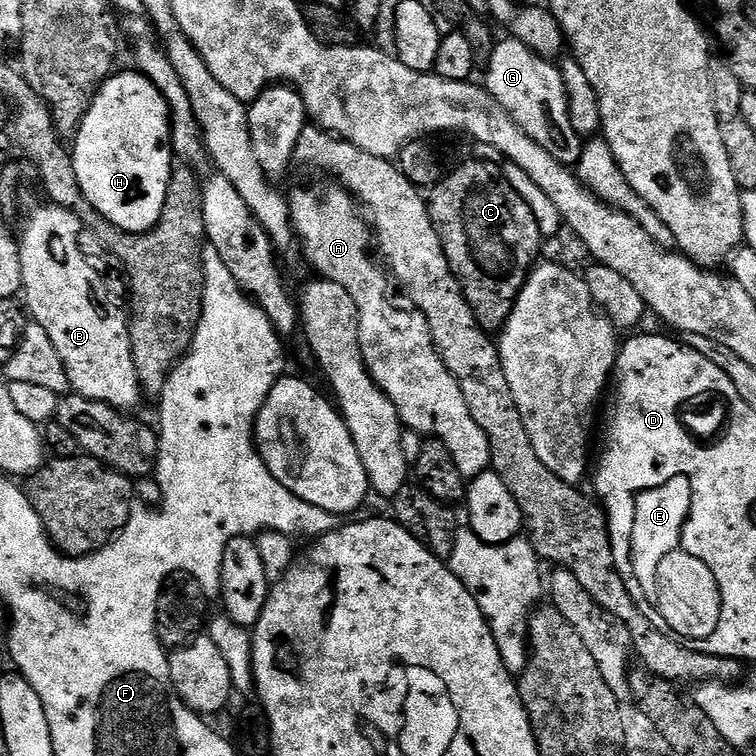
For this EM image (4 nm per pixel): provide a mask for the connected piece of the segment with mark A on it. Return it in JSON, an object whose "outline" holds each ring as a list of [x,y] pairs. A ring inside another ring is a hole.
{"outline":[[[335,187],[328,188],[325,192],[311,192],[308,188],[300,188],[293,196],[290,196],[292,226],[295,239],[298,241],[298,248],[300,244],[309,266],[316,271],[313,273],[317,277],[342,286],[342,290],[346,290],[346,294],[350,294],[350,298],[354,298],[354,306],[358,306],[360,315],[360,349],[364,355],[364,365],[368,367],[373,382],[388,395],[390,402],[394,402],[400,415],[401,424],[405,428],[413,428],[425,438],[435,438],[444,443],[446,450],[450,450],[458,470],[466,478],[489,471],[492,463],[490,442],[486,438],[482,426],[478,426],[478,422],[474,422],[474,418],[470,414],[470,406],[466,406],[466,398],[462,394],[458,382],[450,374],[450,370],[444,365],[442,358],[436,353],[427,322],[419,312],[415,310],[407,312],[404,308],[395,308],[388,301],[390,276],[377,263],[370,251],[369,225],[363,215],[356,216],[358,204],[352,193],[343,187]]]}

